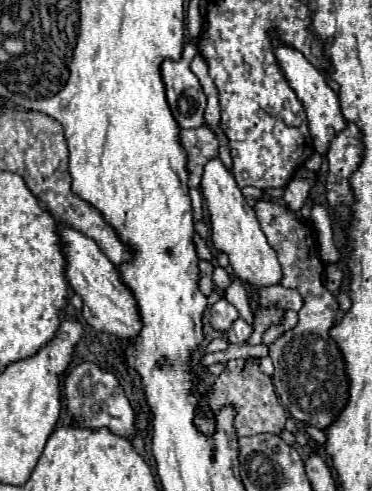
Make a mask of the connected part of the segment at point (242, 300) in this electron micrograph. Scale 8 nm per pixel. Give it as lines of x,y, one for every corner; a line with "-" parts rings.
234,277
232,283
226,289
225,298
232,303
238,310
240,317
242,317
249,324
254,324
254,314
250,308
249,300
241,281

